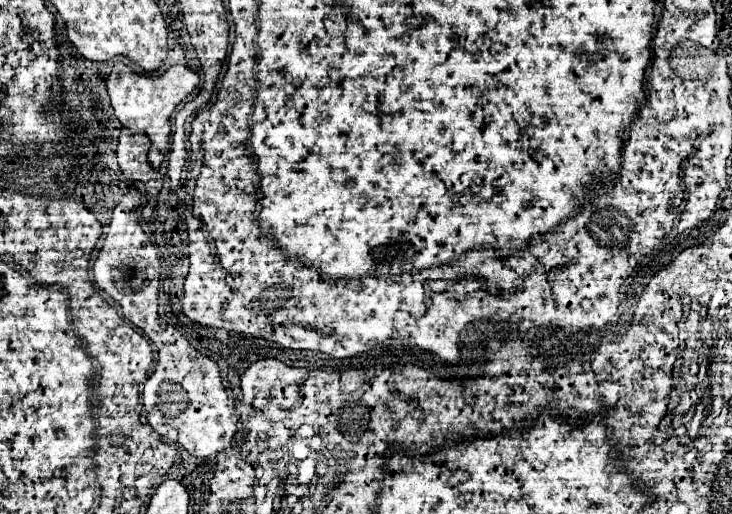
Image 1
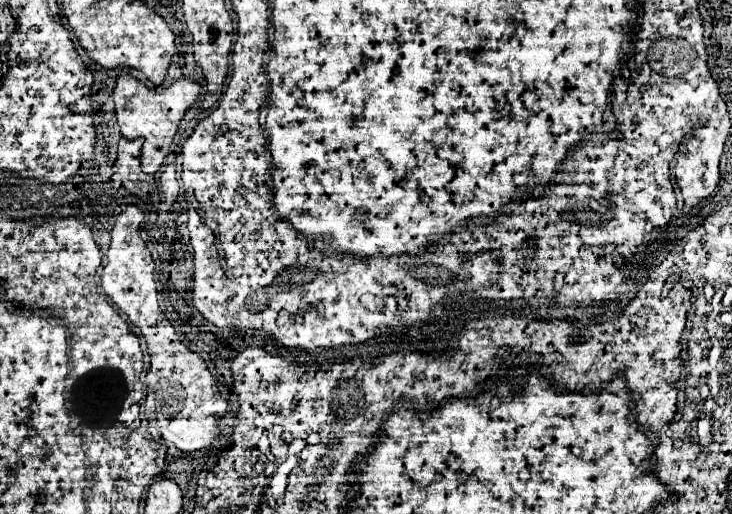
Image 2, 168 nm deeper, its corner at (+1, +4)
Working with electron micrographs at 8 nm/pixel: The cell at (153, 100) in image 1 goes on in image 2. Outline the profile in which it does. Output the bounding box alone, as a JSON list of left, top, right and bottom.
[114,73,200,175]

